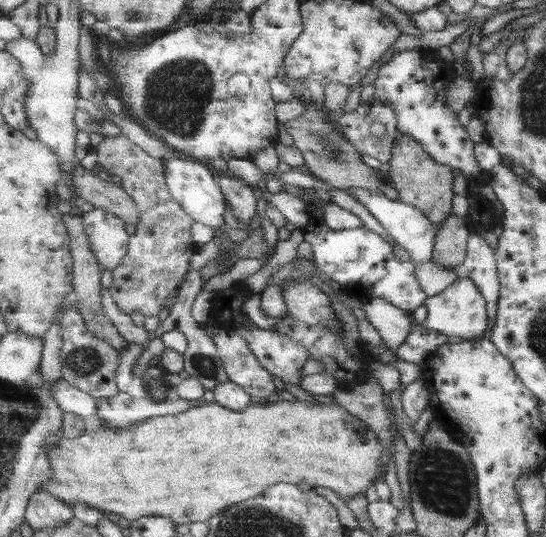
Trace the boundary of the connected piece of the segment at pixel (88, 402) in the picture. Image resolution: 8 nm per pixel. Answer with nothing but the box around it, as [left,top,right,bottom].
[51,377,98,419]

